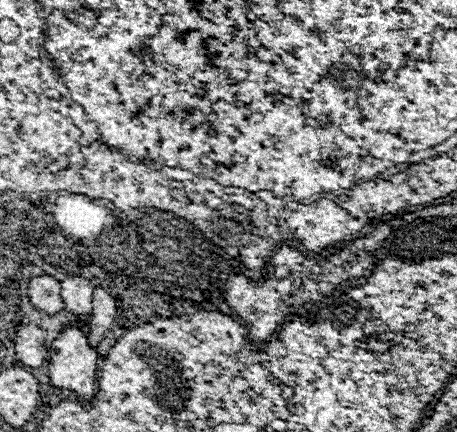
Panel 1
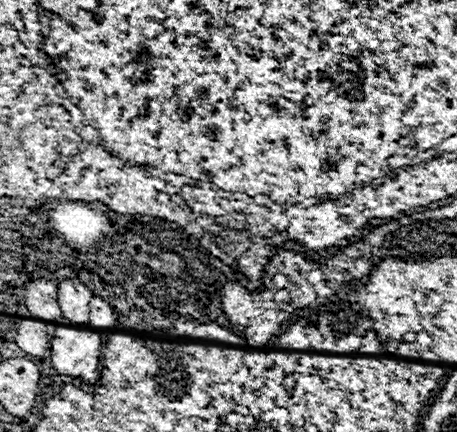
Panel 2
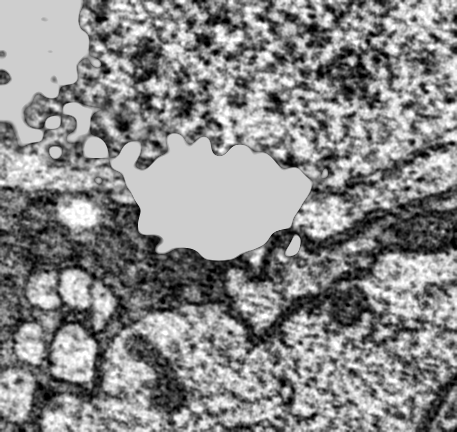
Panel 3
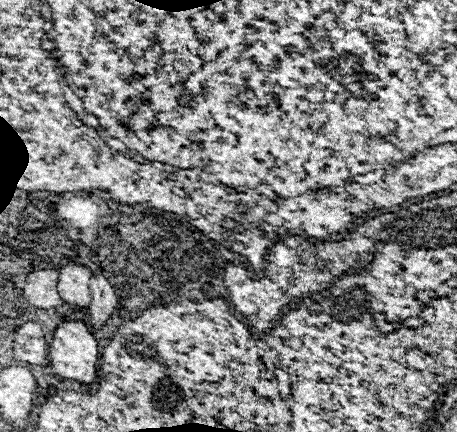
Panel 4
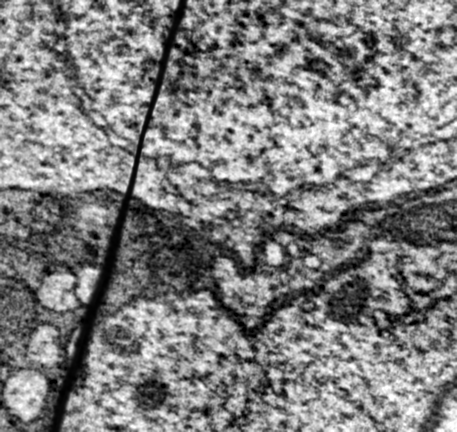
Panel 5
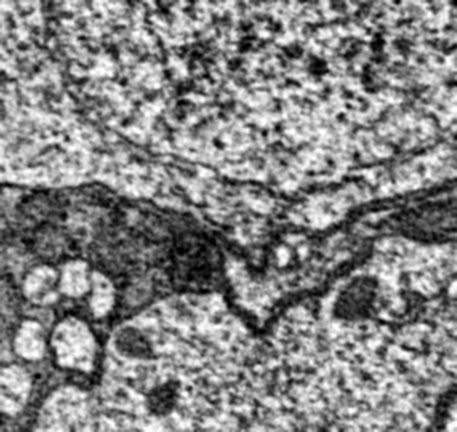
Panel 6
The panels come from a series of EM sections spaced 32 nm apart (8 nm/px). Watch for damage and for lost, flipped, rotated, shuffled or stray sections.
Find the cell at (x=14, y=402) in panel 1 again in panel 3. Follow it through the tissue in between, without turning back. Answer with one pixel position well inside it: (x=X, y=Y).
(x=13, y=393)

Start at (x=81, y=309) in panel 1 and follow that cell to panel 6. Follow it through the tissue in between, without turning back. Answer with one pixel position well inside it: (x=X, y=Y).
(x=73, y=275)

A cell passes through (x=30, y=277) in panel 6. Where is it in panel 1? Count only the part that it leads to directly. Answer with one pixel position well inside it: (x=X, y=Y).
(x=44, y=292)

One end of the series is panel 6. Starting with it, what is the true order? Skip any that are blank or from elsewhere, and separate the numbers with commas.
6, 5, 4, 3, 2, 1

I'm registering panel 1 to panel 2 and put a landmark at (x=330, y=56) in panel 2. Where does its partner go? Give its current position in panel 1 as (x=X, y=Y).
(x=331, y=52)

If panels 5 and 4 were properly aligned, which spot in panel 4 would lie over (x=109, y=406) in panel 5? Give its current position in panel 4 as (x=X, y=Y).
(x=123, y=410)

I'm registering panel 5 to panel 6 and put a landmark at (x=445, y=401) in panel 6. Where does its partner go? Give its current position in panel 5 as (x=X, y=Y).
(x=442, y=400)

